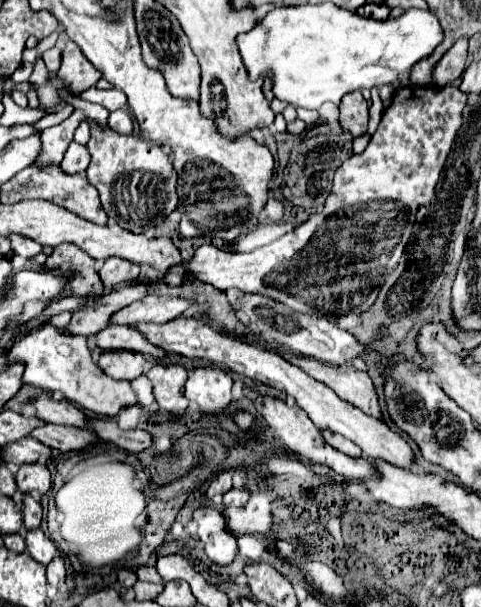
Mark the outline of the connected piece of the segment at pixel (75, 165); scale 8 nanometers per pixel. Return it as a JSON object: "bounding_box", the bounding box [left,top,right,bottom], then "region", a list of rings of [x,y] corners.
{"bounding_box":[61,143,89,173],"region":[[[71,143],[69,149],[65,151],[65,157],[61,161],[61,167],[65,173],[85,173],[85,167],[89,165],[89,151],[79,145],[79,143]]]}

